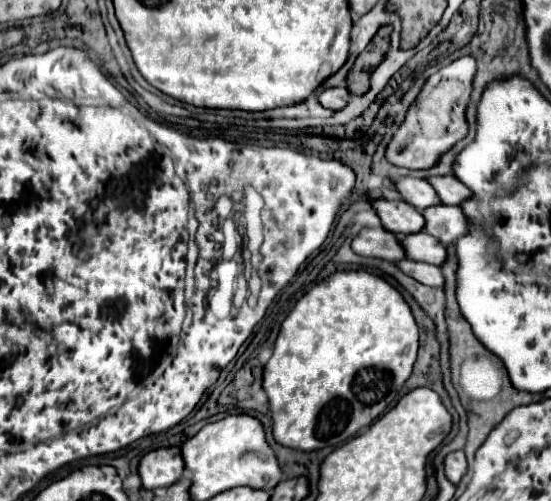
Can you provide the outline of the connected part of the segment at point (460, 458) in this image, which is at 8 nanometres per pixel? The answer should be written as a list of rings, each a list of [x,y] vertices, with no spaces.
[[[455,451],[455,453],[449,453],[447,459],[445,459],[445,475],[447,479],[457,485],[463,475],[467,473],[467,457],[463,451]]]

